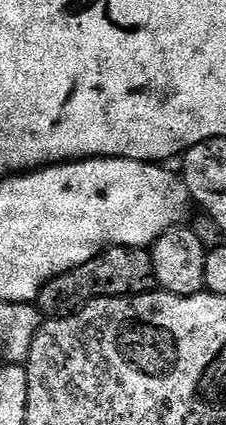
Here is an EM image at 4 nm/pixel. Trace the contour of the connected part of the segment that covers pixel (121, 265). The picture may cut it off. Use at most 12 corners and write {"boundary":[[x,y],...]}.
{"boundary":[[105,248],[46,282],[57,320],[92,300],[156,287],[148,248]]}

